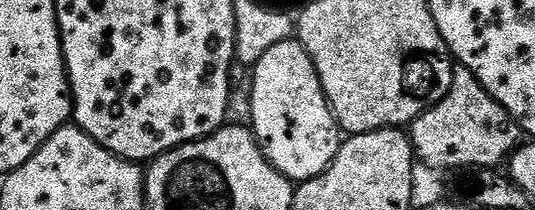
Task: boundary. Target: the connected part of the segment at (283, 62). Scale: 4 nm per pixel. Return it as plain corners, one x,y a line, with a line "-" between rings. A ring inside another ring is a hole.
284,39
279,45
267,49
267,53
263,53
261,60
252,68
251,87
252,83
253,92
249,95
249,111
253,114
251,130
261,147
261,152
265,154
266,161
297,185
319,177
319,173
323,173
331,165
335,154
335,120
325,99
319,77
315,73
315,65
305,52
305,46
300,41

